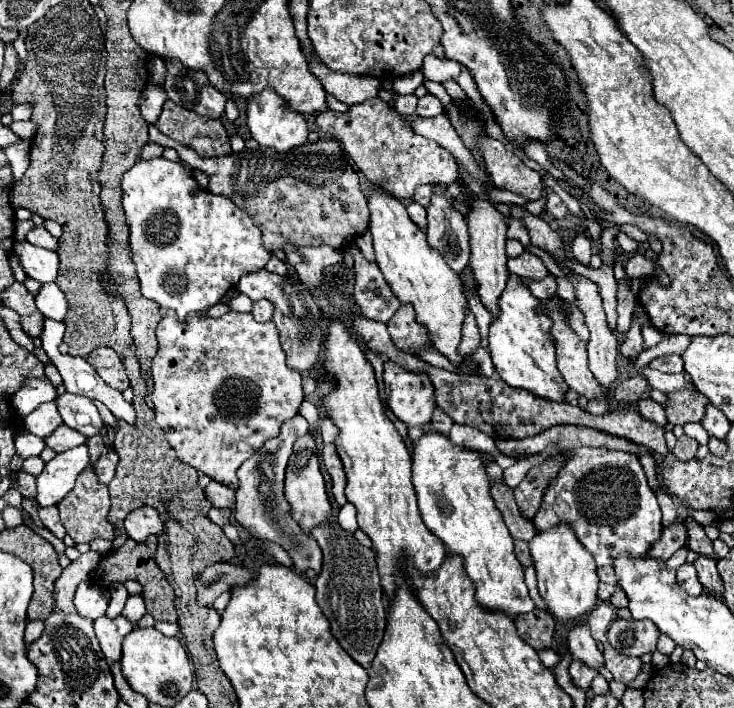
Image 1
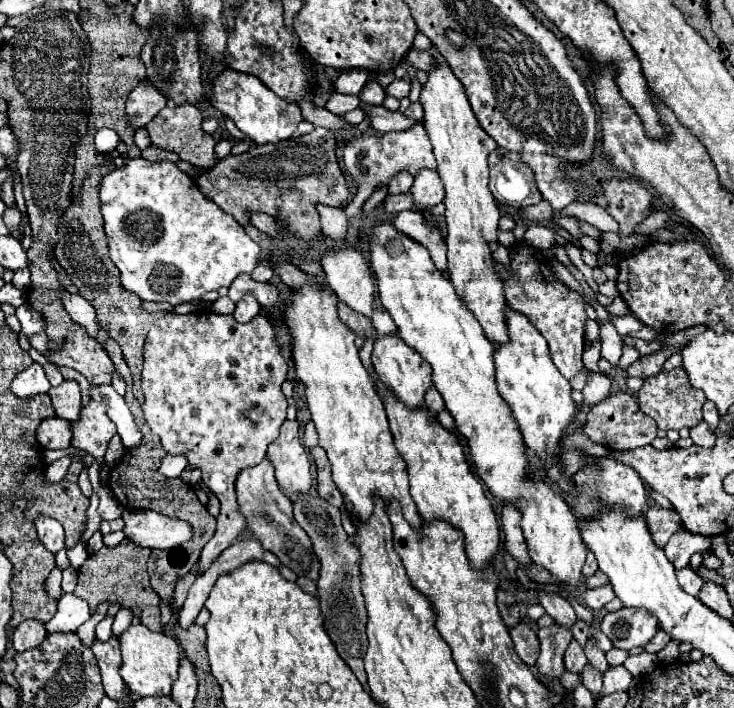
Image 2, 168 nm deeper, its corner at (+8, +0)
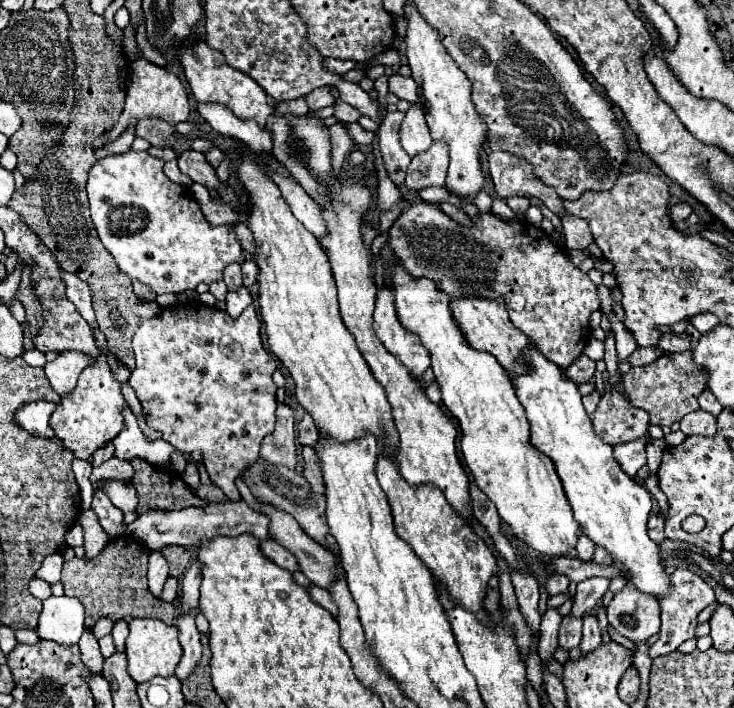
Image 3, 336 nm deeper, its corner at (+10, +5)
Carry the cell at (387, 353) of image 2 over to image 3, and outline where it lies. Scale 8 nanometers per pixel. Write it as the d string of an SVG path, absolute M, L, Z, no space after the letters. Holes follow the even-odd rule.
M382 289L378 293L374 311L374 333L382 341L382 345L404 367L408 367L414 379L422 377L422 373L430 367L430 353L426 351L426 347L414 333L400 327L394 311L394 295L390 289Z

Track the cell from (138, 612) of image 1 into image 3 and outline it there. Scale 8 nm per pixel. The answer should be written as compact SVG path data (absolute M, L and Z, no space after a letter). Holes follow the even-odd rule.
M118 619L118 621L114 623L114 629L112 629L112 637L114 637L114 645L116 645L116 649L124 651L126 635L128 635L128 623L126 623L124 619Z

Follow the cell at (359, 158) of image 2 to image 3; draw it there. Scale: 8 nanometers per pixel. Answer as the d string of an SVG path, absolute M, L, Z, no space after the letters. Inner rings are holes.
M412 105L412 109L406 111L406 117L400 127L400 145L410 157L428 151L432 145L432 137L426 127L424 111L420 109L420 105Z

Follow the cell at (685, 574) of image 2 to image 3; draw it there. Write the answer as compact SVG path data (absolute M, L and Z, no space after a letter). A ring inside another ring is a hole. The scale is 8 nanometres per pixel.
M676 569L670 579L672 579L674 589L672 589L672 593L670 593L668 597L664 597L664 599L660 601L660 607L662 607L662 615L660 615L660 617L662 617L662 625L660 625L658 641L656 641L656 643L650 647L650 651L648 651L648 655L650 655L652 659L656 659L656 657L660 657L660 655L666 655L666 653L672 653L672 651L678 649L678 645L680 645L682 641L692 639L692 637L694 637L694 627L696 627L696 615L698 615L704 607L712 605L714 599L716 599L712 587L710 587L708 583L704 583L698 575L694 575L694 573L688 571L688 569Z

